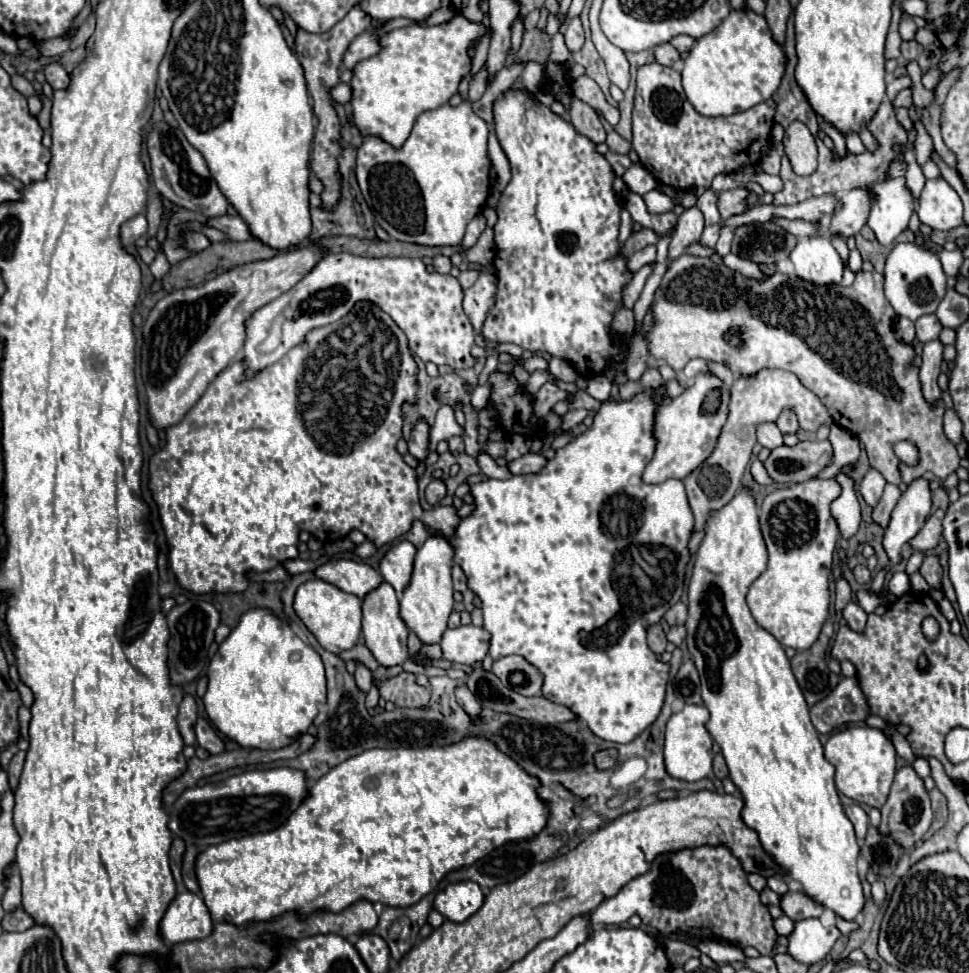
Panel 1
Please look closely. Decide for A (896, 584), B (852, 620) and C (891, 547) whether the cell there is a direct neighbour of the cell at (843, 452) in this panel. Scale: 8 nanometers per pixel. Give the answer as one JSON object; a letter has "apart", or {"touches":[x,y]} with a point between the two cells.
{"A":"apart","B":"apart","C":"apart"}

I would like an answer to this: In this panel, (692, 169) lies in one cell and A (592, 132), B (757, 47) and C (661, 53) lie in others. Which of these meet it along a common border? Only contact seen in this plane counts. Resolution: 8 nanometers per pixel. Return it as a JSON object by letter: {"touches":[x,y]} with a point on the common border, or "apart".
{"A":"apart","B":{"touches":[715,115]},"C":{"touches":[665,65]}}

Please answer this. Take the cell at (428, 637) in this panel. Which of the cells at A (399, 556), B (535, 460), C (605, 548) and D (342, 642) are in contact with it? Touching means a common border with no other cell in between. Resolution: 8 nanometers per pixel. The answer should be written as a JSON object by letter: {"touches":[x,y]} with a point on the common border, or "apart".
{"A":{"touches":[411,573]},"B":"apart","C":{"touches":[452,549]},"D":"apart"}

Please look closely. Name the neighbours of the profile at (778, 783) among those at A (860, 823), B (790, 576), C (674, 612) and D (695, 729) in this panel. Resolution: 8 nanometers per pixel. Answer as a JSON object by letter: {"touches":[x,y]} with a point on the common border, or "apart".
{"A":{"touches":[851,824]},"B":{"touches":[755,579]},"C":{"touches":[687,613]},"D":{"touches":[707,721]}}

